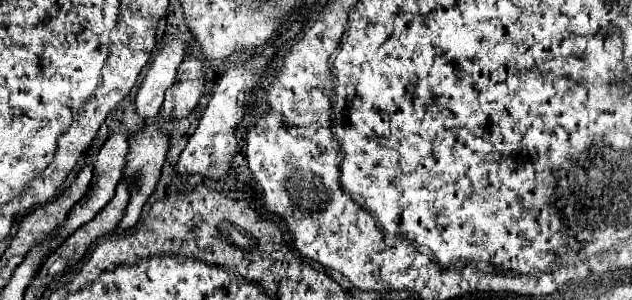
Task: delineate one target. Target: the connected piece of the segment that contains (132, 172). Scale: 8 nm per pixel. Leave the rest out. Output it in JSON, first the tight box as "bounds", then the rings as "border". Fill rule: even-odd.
{"bounds":[118,127,168,231],"border":[[[154,127],[146,129],[146,131],[140,131],[136,135],[132,135],[128,139],[128,155],[126,155],[126,165],[124,165],[124,179],[128,181],[128,191],[130,191],[130,201],[126,205],[126,211],[124,211],[124,217],[120,219],[118,223],[118,229],[124,231],[124,229],[130,229],[138,223],[140,219],[140,211],[142,211],[142,205],[148,201],[148,197],[152,195],[158,179],[160,179],[160,169],[164,165],[164,159],[166,159],[166,151],[168,151],[168,139],[164,133],[156,131]]]}

